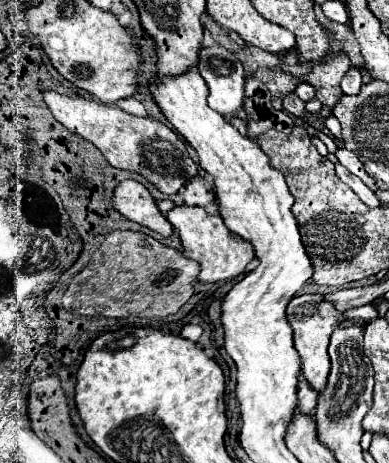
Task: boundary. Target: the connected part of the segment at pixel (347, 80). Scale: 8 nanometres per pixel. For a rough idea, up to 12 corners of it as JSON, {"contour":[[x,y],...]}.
{"contour":[[350,68],[342,78],[344,94],[358,94],[362,76]]}

